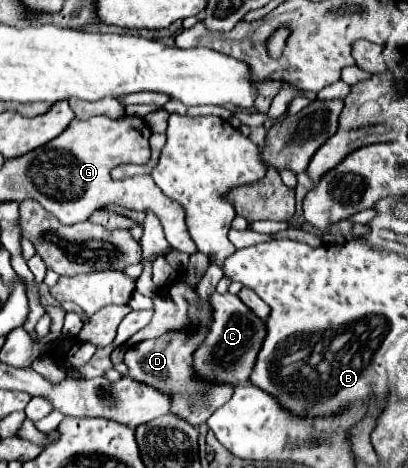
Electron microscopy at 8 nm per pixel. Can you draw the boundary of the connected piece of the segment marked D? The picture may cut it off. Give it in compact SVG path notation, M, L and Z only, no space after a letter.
M195 329L175 331L169 335L163 335L159 339L141 341L125 351L125 363L129 367L129 375L141 383L155 385L157 389L163 389L167 393L173 393L173 413L185 421L189 421L193 427L199 427L205 423L217 407L227 403L233 395L231 385L209 385L201 381L193 381L193 369L191 369L191 355L197 349L197 345L205 339L207 333L195 333Z

